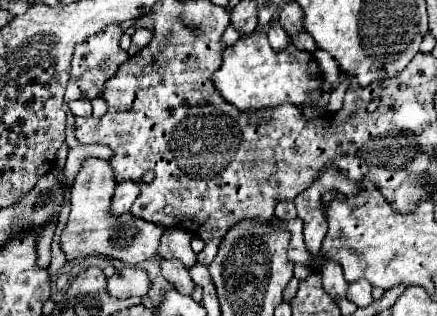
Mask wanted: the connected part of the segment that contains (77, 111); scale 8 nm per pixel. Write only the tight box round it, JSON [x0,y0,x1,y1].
[69,101,91,117]

